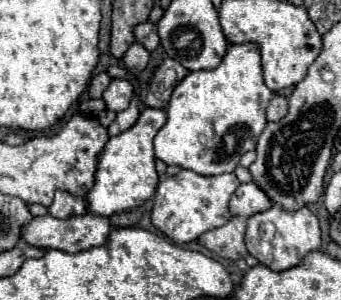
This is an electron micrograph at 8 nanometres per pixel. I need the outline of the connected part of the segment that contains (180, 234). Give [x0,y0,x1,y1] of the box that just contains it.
[151,171,239,245]

